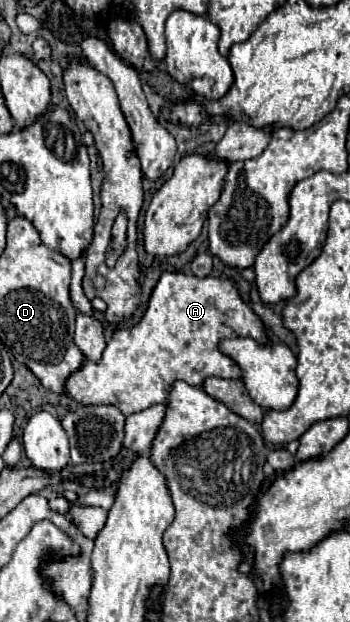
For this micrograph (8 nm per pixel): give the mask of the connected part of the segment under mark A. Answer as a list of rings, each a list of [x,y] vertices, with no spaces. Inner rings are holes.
[[[166,271],[154,287],[140,323],[118,329],[98,363],[86,359],[80,371],[70,375],[66,391],[72,399],[86,405],[116,405],[124,415],[138,413],[164,403],[172,383],[178,379],[196,387],[212,375],[238,379],[242,375],[238,363],[218,349],[226,337],[252,337],[256,341],[260,339],[260,345],[270,341],[266,325],[230,281],[218,277],[198,279],[194,275]]]

